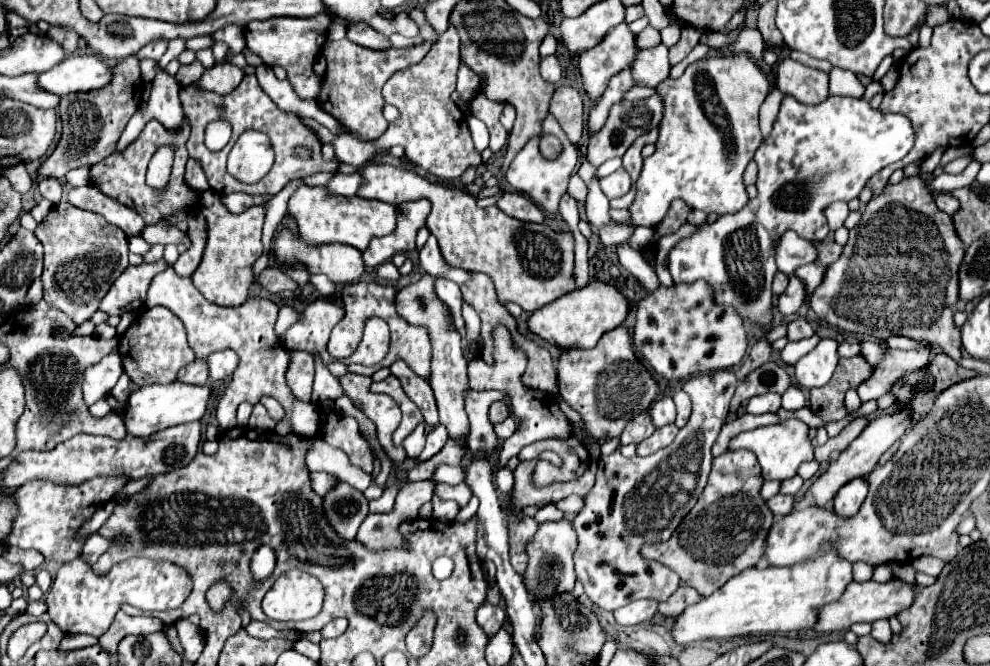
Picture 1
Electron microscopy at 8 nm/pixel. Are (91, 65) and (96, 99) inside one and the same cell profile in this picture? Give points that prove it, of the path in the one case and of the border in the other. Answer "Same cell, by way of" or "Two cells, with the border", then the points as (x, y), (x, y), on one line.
Two cells, with the border (62, 97), (69, 94), (91, 92), (91, 90), (106, 88), (114, 78), (111, 64)

